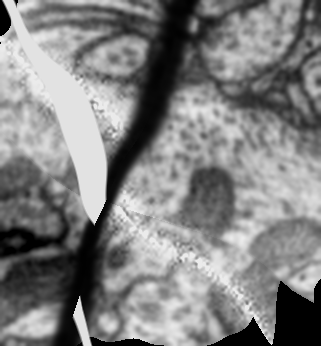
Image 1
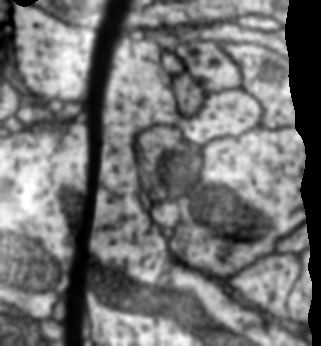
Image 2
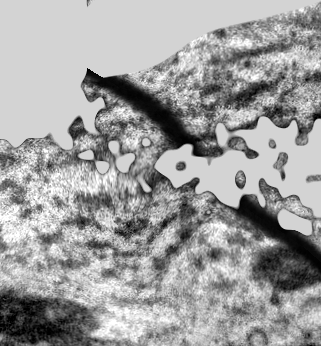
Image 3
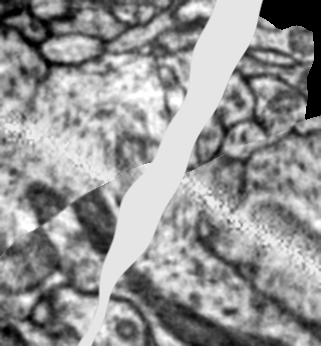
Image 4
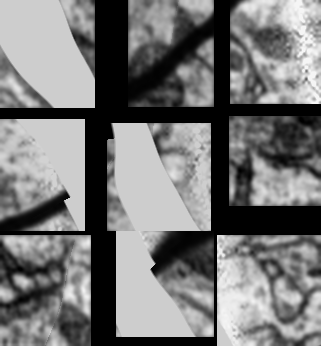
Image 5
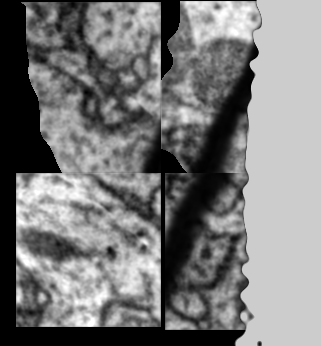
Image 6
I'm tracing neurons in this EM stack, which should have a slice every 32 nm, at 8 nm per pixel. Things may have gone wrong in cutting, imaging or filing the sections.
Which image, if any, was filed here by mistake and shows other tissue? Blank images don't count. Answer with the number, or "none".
3

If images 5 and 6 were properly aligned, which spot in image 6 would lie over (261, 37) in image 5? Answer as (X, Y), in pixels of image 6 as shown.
(20, 233)

